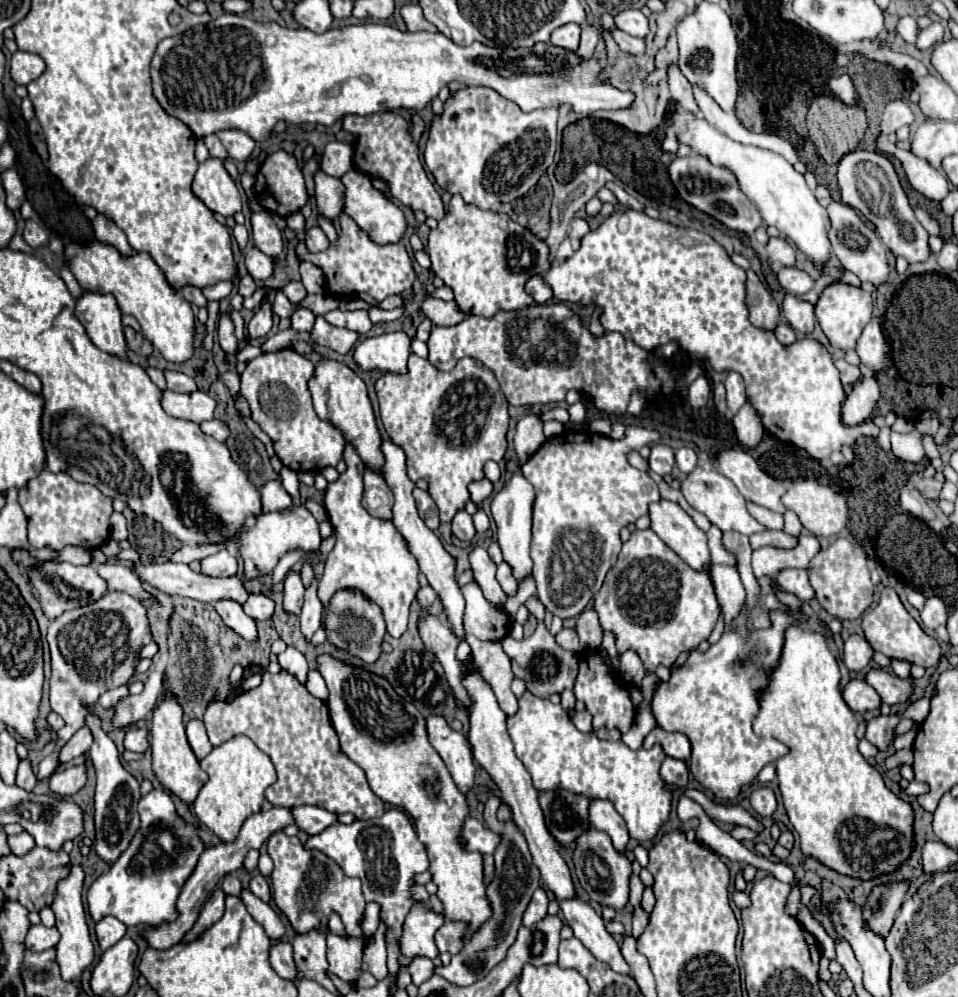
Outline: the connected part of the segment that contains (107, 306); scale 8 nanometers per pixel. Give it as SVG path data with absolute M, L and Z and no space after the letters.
M83 290L75 304L75 318L85 326L97 348L125 358L127 344L123 338L121 312L113 294Z

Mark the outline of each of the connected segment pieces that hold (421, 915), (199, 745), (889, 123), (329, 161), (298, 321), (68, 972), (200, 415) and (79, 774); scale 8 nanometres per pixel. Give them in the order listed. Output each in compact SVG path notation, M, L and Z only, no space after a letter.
M417 900L411 906L411 910L403 922L401 954L407 958L425 956L431 960L435 956L439 956L439 950L433 942L433 936L443 922L445 922L445 918L441 914L437 914L427 902Z
M195 718L195 720L189 720L187 722L187 738L189 738L189 744L191 744L191 748L193 748L193 752L195 752L195 756L199 760L203 760L213 750L211 742L207 738L203 720L197 720Z
M893 100L885 106L885 112L881 116L881 132L893 134L901 126L909 126L913 122L913 112L905 100Z
M332 141L327 144L321 170L329 176L341 178L347 170L353 168L354 145L346 142Z
M299 308L295 314L293 314L293 318L291 318L291 328L295 328L295 330L311 330L313 328L313 324L315 324L315 314L309 310L309 308Z
M71 864L69 874L57 882L55 900L51 904L51 910L55 912L55 918L57 918L55 926L61 934L61 940L55 946L55 950L57 950L57 964L61 968L63 980L79 980L81 972L93 960L93 944L91 944L91 938L89 938L89 928L87 928L87 922L85 922L85 910L83 910L83 902L81 902L83 878L85 878L83 866L81 864Z
M163 390L161 392L161 406L173 418L191 420L191 422L199 424L203 420L213 418L215 400L201 390L195 390L195 392L189 392L189 394Z
M85 762L81 764L71 764L65 770L57 770L51 778L49 778L49 788L61 796L71 796L75 792L79 792L87 782L87 766Z

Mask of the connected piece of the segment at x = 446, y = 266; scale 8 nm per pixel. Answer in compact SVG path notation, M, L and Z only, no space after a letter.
M455 194L449 202L447 214L439 220L437 228L429 234L429 258L435 276L439 276L447 286L455 292L455 302L461 310L471 310L471 314L491 318L499 310L519 310L533 304L533 298L523 290L527 278L537 272L545 272L549 266L547 260L547 244L535 238L527 228L521 228L507 214L495 214L489 210L479 210L473 204L463 202L459 194Z

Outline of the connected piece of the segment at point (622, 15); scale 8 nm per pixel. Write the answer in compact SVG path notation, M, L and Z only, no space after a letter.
M621 10L615 16L615 26L631 36L643 38L647 36L647 18L641 14L641 10Z

